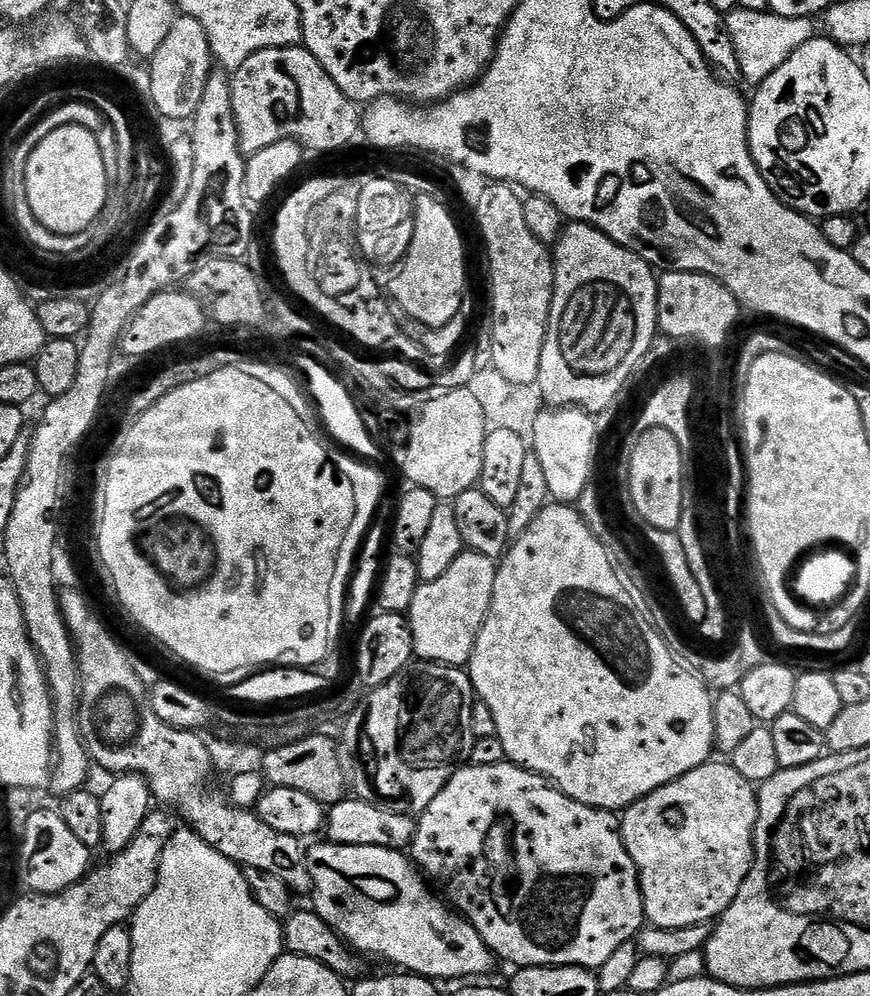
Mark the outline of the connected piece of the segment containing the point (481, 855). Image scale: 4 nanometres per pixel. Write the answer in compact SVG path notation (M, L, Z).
M511 762L494 766L478 766L469 763L459 768L450 778L450 782L440 791L438 798L434 798L434 802L430 802L430 806L426 806L426 810L419 813L416 820L416 836L410 845L410 856L417 869L437 889L444 888L443 899L465 920L468 920L474 926L474 930L478 930L482 942L486 942L493 956L501 961L509 960L516 968L534 966L550 968L562 964L578 964L581 968L598 970L602 962L606 962L606 958L610 958L610 954L614 954L614 950L622 946L622 942L633 939L646 924L644 899L640 893L640 876L636 872L634 862L626 850L619 831L620 820L615 811L586 806L570 798L565 792L561 792L555 784L545 780L537 772L529 772L528 769Z

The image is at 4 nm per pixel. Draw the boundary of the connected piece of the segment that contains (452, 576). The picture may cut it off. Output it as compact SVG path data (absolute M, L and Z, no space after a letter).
M465 550L442 578L421 583L406 613L408 625L412 627L412 651L421 661L467 665L476 636L488 617L497 567L497 561L486 558L486 554Z

